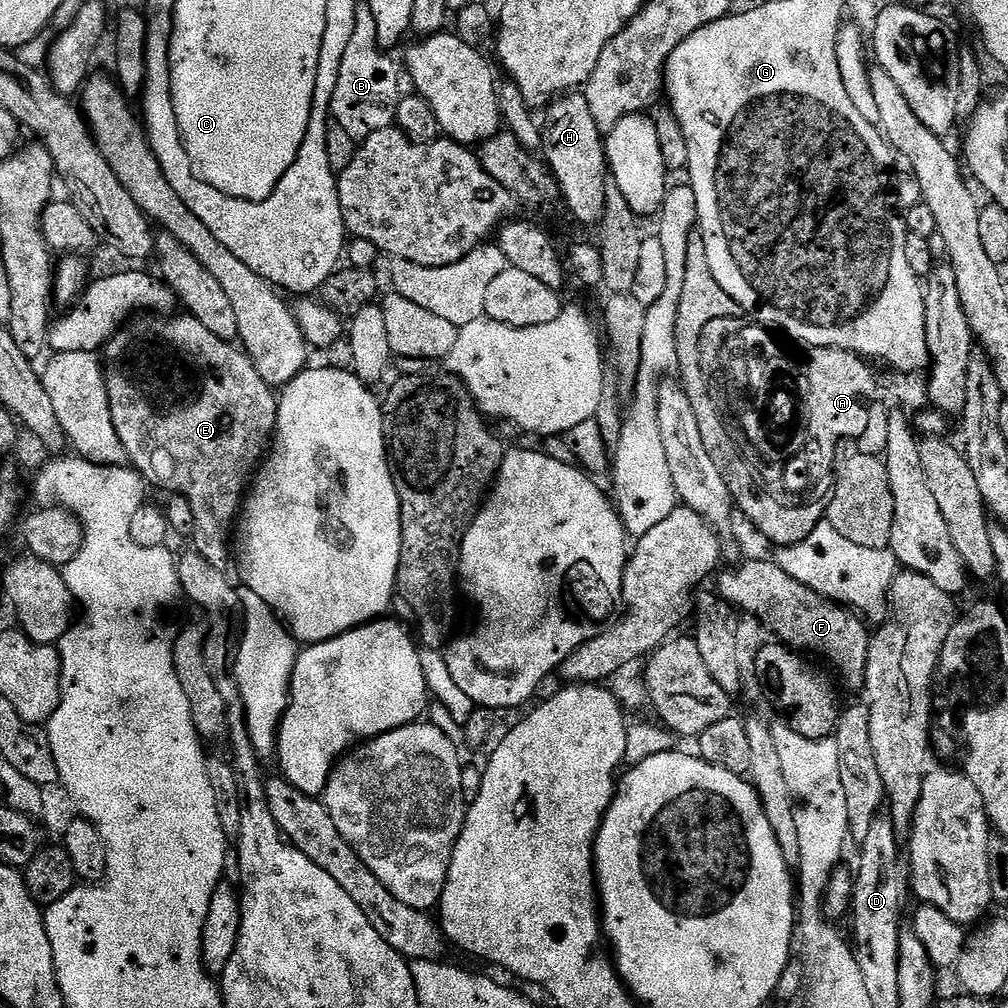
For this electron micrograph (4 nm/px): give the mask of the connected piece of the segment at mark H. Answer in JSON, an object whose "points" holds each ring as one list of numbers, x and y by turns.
{"points":[[583,91,557,95,547,105,547,112,548,117,542,120,542,156,560,187,562,201,578,223,599,225,606,206,605,184,610,179,608,156,604,152,605,133,598,130,598,122,590,114,590,102]]}

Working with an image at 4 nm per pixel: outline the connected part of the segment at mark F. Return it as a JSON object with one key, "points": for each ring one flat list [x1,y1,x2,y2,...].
{"points":[[771,559,748,560,741,568,722,572,719,573,718,592,723,599,735,602,741,609,749,608,758,619,772,624,776,631,775,639,779,643,786,644,793,650,817,652,818,655,825,656,844,675,844,680,850,687,863,689,870,628,853,609,810,590]]}

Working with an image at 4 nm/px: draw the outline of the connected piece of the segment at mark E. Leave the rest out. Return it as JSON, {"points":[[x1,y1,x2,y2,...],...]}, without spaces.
{"points":[[136,314,131,317,116,333,112,339,105,343,102,349,102,363,104,365,104,381,110,398,110,414,114,418,114,428,118,430,118,438,122,438,122,446,128,455,128,464,135,468,149,485,157,484,160,488,169,488,169,493,180,493,190,504,194,514,194,530,190,537,191,547,210,566,221,570,227,569,230,564,230,541,234,536,234,525,242,511,246,493,276,435,276,405,277,393,272,385,267,384,258,374,252,359,243,347,237,346,233,341,218,338,218,334,210,334,198,318,187,314]]}

